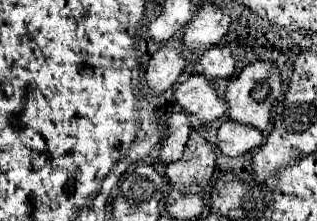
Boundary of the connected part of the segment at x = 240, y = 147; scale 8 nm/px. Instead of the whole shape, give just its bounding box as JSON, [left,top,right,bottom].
[215,121,263,157]

